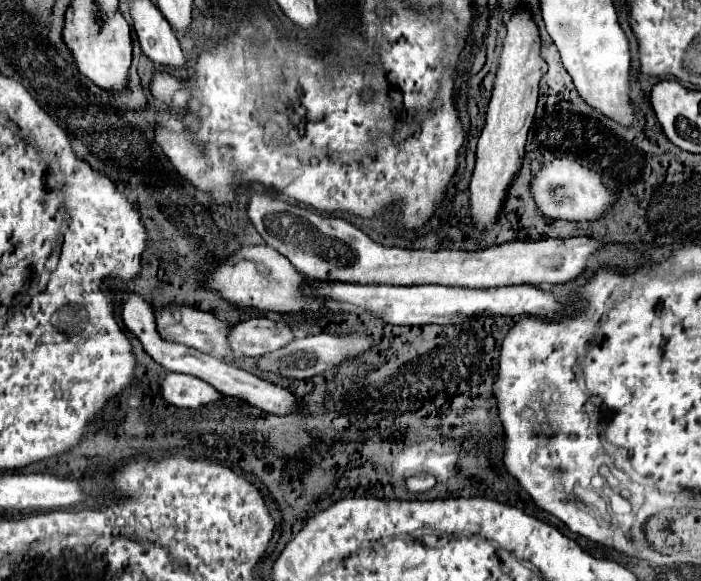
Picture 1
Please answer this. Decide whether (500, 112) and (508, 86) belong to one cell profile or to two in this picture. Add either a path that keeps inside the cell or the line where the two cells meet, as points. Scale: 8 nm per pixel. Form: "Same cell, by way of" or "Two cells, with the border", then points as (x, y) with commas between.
Same cell, by way of (504, 107)

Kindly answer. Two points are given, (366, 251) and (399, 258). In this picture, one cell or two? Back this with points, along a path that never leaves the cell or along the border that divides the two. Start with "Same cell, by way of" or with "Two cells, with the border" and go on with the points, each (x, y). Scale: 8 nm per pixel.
Same cell, by way of (384, 262)

